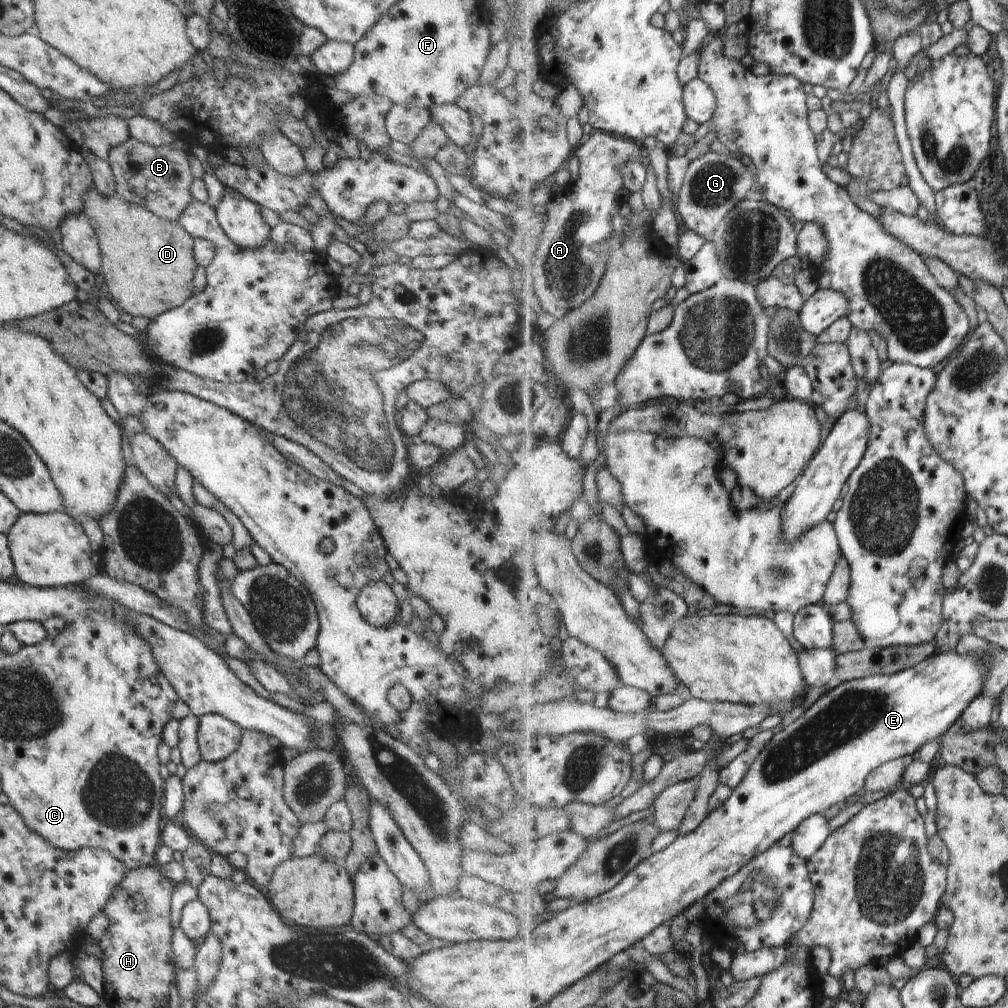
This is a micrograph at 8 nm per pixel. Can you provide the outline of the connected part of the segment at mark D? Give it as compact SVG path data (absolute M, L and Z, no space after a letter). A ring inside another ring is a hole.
M93 186L84 195L83 203L82 212L88 217L99 242L104 286L121 312L154 320L162 313L182 306L193 295L193 278L199 264L193 255L193 236L178 221L164 220L144 207L126 202L118 194L105 197Z

